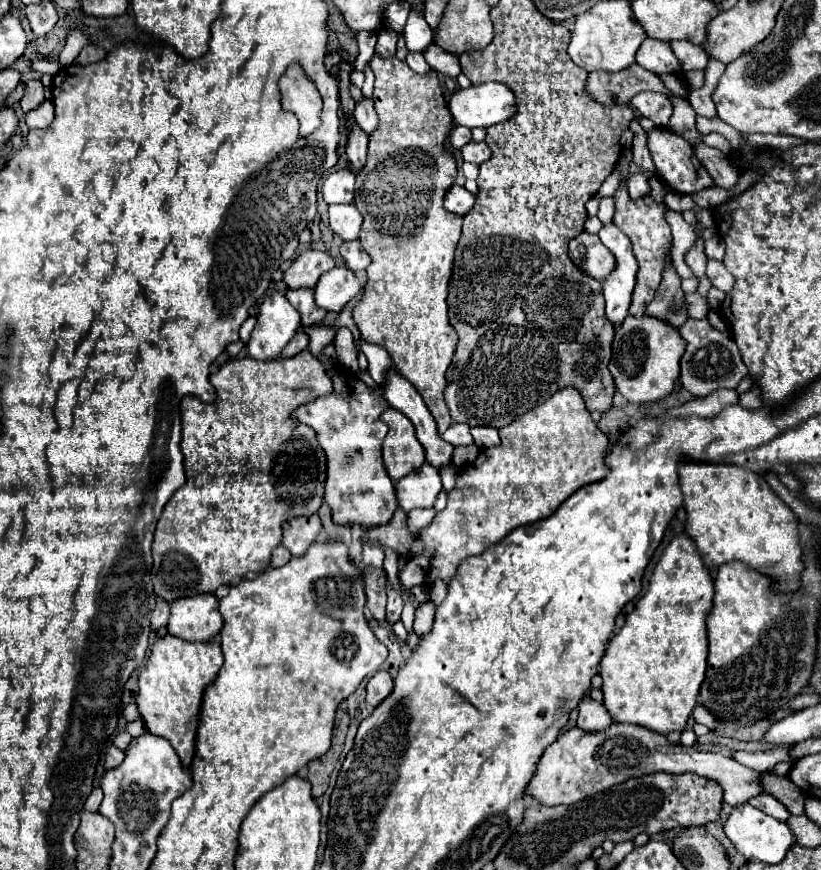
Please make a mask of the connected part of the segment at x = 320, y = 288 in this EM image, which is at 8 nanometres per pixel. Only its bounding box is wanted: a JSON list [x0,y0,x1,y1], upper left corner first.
[315,265,361,313]

